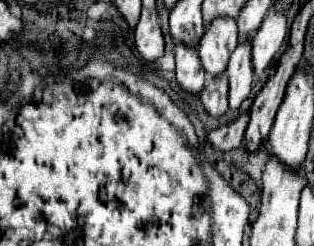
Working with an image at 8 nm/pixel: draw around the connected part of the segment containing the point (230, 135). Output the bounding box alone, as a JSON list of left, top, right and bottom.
[208,112,248,152]

